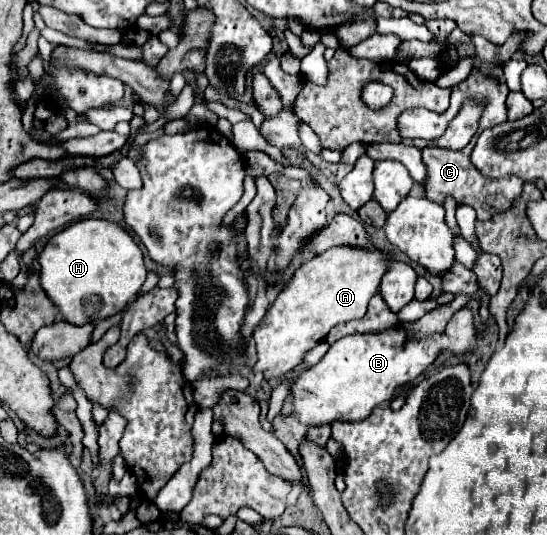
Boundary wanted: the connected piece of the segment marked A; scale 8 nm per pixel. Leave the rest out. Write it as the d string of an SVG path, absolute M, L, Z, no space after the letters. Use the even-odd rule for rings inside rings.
M332 247L322 255L308 259L292 275L290 283L282 287L252 335L258 347L258 361L254 363L252 373L260 371L266 381L282 377L300 365L304 353L320 343L334 325L360 319L380 285L386 271L386 259L388 257L378 249L364 251L350 247Z

